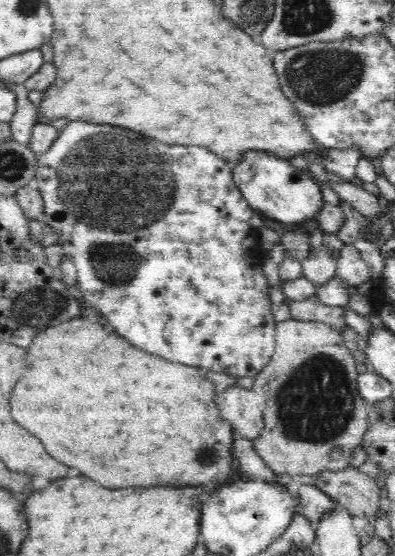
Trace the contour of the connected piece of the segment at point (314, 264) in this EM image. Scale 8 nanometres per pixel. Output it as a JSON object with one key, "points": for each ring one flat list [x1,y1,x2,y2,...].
{"points":[[326,245,314,247,308,258,301,260,302,274,320,286,336,277,336,260,334,249]]}

